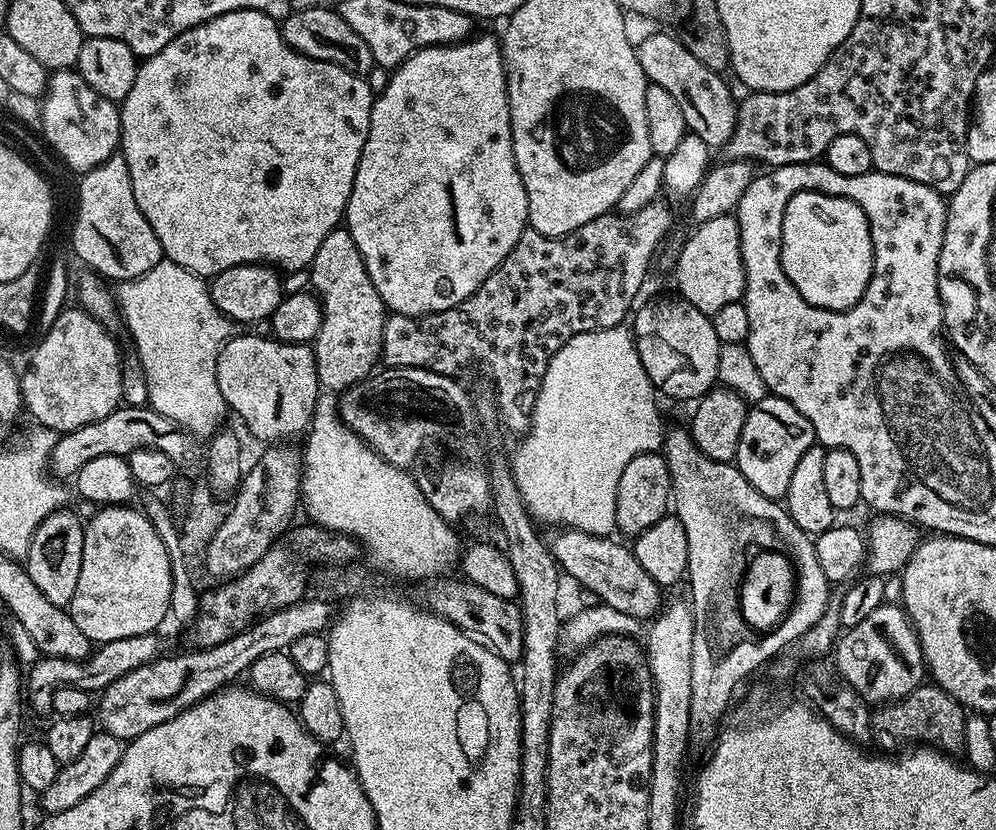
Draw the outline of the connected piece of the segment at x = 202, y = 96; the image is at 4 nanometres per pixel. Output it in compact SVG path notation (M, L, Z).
M253 8L227 12L205 24L194 26L162 46L158 54L147 57L136 69L130 94L126 94L119 105L119 151L126 158L126 166L130 170L134 202L138 202L138 210L142 210L146 222L150 222L150 230L158 234L164 256L205 278L243 264L262 264L285 273L308 268L314 254L318 254L318 246L322 246L322 238L326 238L326 234L330 234L345 219L354 174L358 170L362 146L366 146L366 134L370 130L373 99L371 86L365 77L356 76L337 64L301 56L284 41L281 25L271 16L256 12Z

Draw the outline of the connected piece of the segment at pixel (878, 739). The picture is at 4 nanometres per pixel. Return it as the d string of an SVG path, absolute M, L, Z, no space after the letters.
M925 682L923 684L918 685L914 690L910 690L910 694L906 694L902 698L898 698L897 700L891 701L891 703L886 704L877 704L875 707L872 708L872 738L873 741L878 745L881 744L881 749L888 750L891 748L888 748L892 744L892 740L897 740L898 743L904 744L900 746L912 746L912 745L928 745L933 748L939 748L941 752L946 752L949 754L956 754L961 751L964 747L964 717L966 715L966 709L964 705L959 704L954 697L952 697L950 694L946 694L946 690L942 690L938 685L931 683L931 682Z

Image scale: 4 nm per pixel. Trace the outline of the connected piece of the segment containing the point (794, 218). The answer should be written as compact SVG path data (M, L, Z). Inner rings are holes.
M799 192L783 214L780 257L786 276L806 302L836 312L850 309L864 296L875 264L869 220L850 199Z

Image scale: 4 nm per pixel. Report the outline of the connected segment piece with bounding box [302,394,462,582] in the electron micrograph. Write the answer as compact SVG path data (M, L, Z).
M324 394L316 401L316 414L306 433L306 441L308 440L308 452L306 448L306 455L304 456L304 483L302 485L302 504L303 507L308 507L308 516L313 525L327 528L329 532L341 532L347 536L353 536L355 540L359 540L363 551L368 552L368 556L380 568L385 568L388 572L393 572L396 576L409 576L410 579L416 580L415 582L423 581L425 578L436 578L448 568L448 564L454 565L461 559L462 545L460 540L456 537L456 532L449 521L444 520L438 514L438 510L434 510L434 506L430 506L430 502L425 496L420 493L420 488L417 486L415 479L405 469L396 468L390 462L384 460L379 452L375 452L372 447L363 440L359 434L352 431L338 415L338 400L335 395Z

